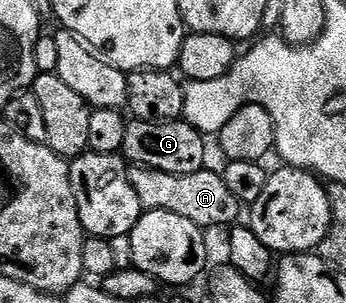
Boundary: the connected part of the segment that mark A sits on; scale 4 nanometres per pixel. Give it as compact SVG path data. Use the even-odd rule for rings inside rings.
M133 166L129 168L129 181L135 194L139 196L142 209L167 210L180 214L195 222L203 230L233 226L238 223L237 215L242 215L243 206L231 194L224 175L220 171L202 170L195 174L167 174L163 170Z

